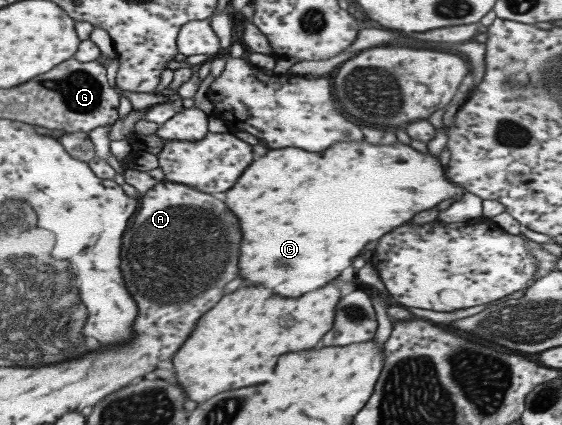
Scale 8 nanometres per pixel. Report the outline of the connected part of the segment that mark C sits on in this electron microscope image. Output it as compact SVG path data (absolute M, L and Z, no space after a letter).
M365 140L361 144L341 142L325 148L325 152L301 152L299 148L269 150L261 160L251 162L225 192L225 206L239 218L243 232L239 276L251 284L271 288L279 296L301 296L339 276L343 268L363 254L367 242L377 244L381 236L408 222L417 212L429 210L446 198L459 200L463 192L463 187L443 177L435 155L418 152L397 140L389 146L373 146Z

